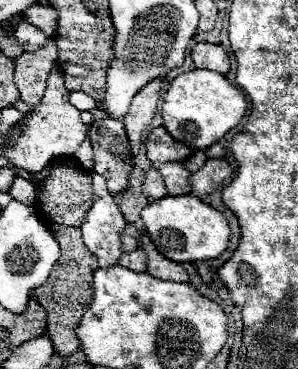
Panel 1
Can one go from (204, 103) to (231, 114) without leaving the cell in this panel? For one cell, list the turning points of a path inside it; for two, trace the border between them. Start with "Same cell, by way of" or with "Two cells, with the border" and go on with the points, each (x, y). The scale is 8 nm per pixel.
Same cell, by way of (218, 114)

